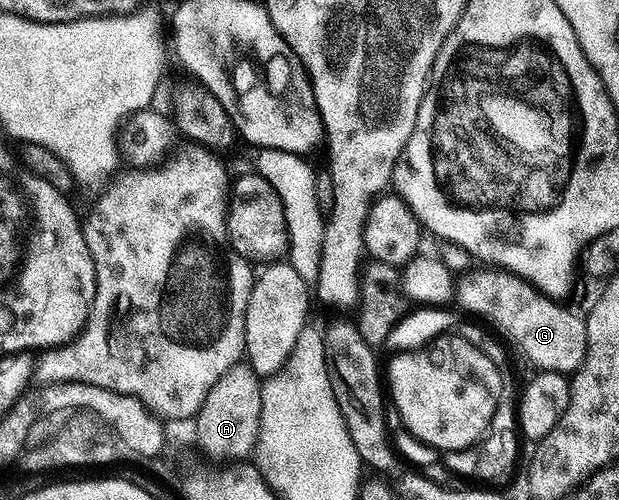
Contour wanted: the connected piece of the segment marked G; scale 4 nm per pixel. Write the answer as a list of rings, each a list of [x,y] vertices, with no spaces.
[[[473,271],[459,277],[454,290],[458,304],[460,300],[466,311],[477,312],[481,316],[477,317],[491,325],[513,349],[516,347],[533,364],[533,369],[541,372],[575,373],[586,358],[588,338],[585,317],[555,304],[555,299],[543,294],[534,284],[513,272],[484,271],[488,272]]]

